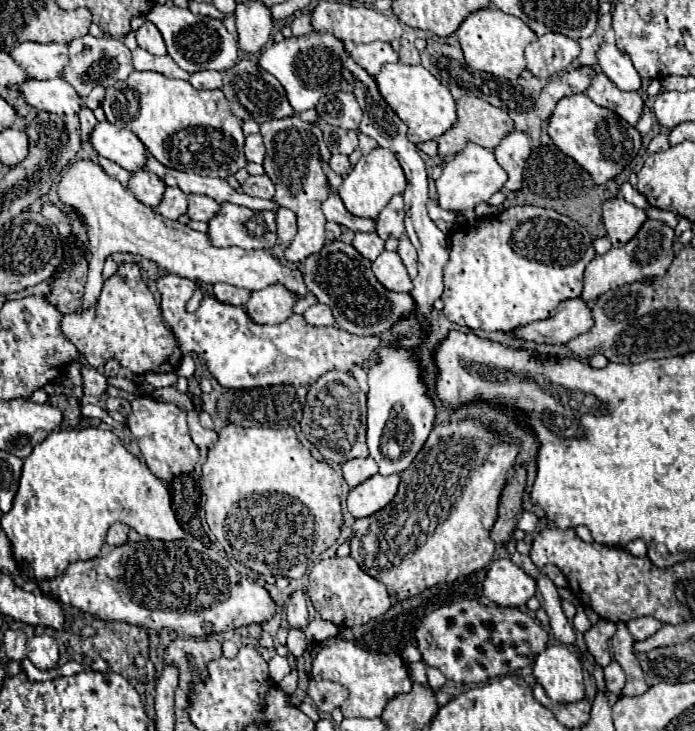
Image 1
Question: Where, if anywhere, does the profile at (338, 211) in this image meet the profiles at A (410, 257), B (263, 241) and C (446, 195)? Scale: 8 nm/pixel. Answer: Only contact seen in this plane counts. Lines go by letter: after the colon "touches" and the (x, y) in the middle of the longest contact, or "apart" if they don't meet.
A: apart
B: apart
C: apart

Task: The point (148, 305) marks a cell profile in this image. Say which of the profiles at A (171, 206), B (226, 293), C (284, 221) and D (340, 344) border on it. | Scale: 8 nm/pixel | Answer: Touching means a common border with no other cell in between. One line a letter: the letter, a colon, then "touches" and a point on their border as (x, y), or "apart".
A: apart
B: apart
C: apart
D: touches (169, 326)

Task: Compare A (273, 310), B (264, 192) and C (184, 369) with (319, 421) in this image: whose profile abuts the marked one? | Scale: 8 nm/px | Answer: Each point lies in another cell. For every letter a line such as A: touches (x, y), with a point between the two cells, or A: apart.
A: apart
B: apart
C: apart

